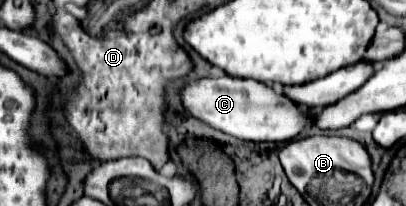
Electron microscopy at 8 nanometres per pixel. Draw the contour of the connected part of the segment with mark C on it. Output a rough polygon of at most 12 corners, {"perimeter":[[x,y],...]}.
{"perimeter":[[257,80],[181,88],[189,118],[239,140],[285,142],[309,124]]}

